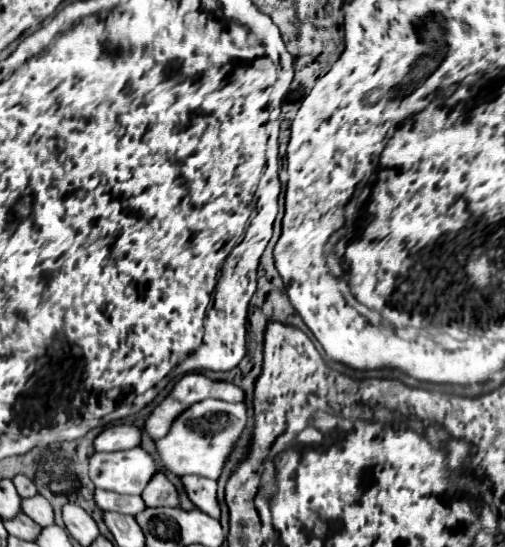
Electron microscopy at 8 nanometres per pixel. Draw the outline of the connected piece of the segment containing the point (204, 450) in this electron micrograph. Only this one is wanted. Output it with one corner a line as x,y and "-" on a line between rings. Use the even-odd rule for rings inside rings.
202,400
176,418
174,428
170,430
168,436
156,440
158,454
164,466
176,476
198,474
218,480
226,460
230,458
238,438
246,428
246,420
248,416
244,404
232,404
224,400

